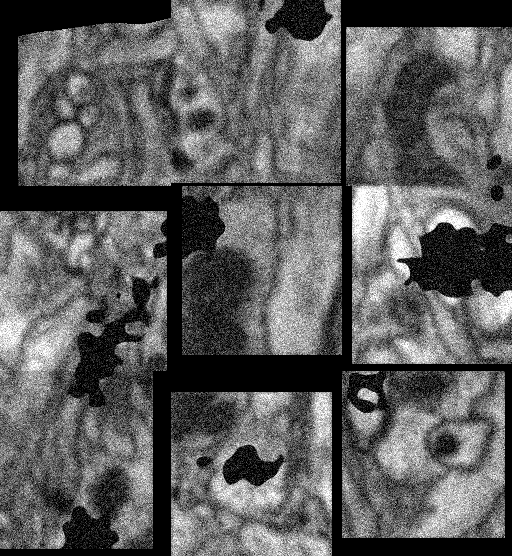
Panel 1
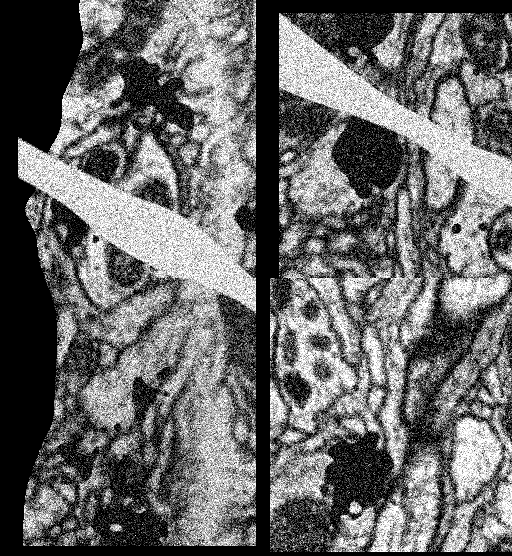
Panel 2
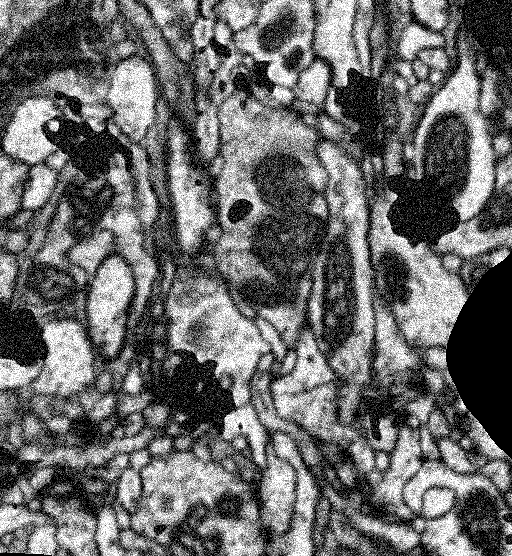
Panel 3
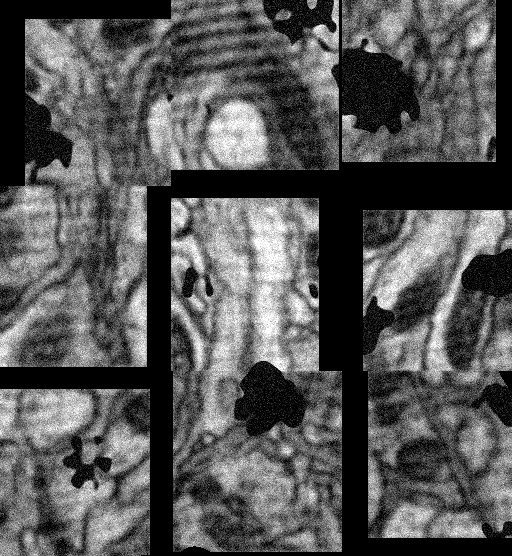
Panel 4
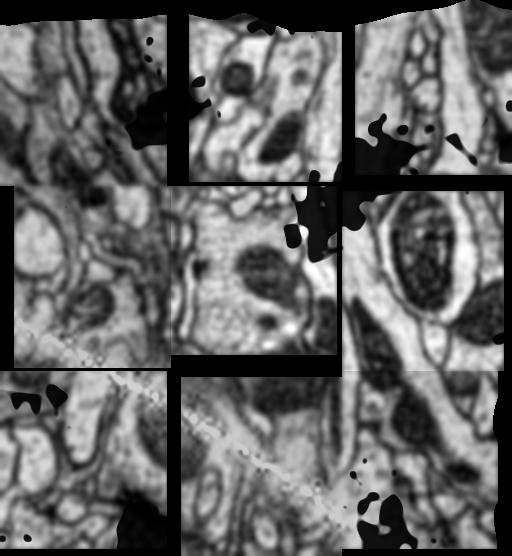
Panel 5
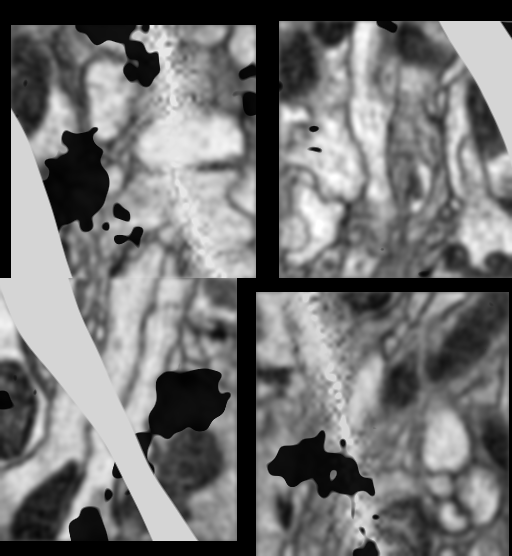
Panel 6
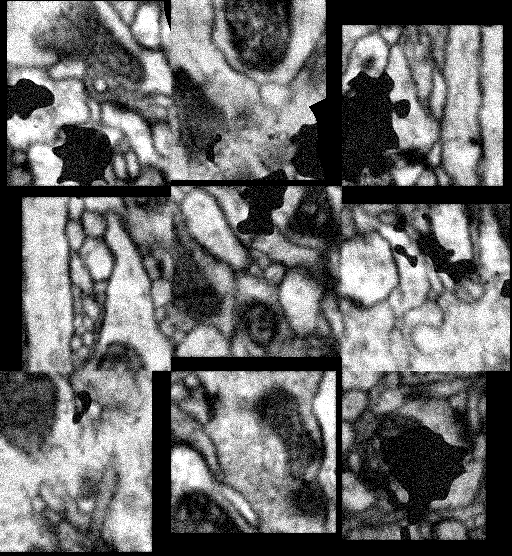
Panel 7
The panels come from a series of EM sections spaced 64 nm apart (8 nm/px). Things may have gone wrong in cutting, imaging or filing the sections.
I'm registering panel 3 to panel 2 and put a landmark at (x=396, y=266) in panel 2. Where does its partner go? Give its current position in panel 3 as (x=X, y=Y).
(x=127, y=413)

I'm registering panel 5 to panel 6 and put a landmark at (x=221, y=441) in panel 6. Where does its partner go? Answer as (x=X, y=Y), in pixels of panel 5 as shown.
(x=241, y=257)

